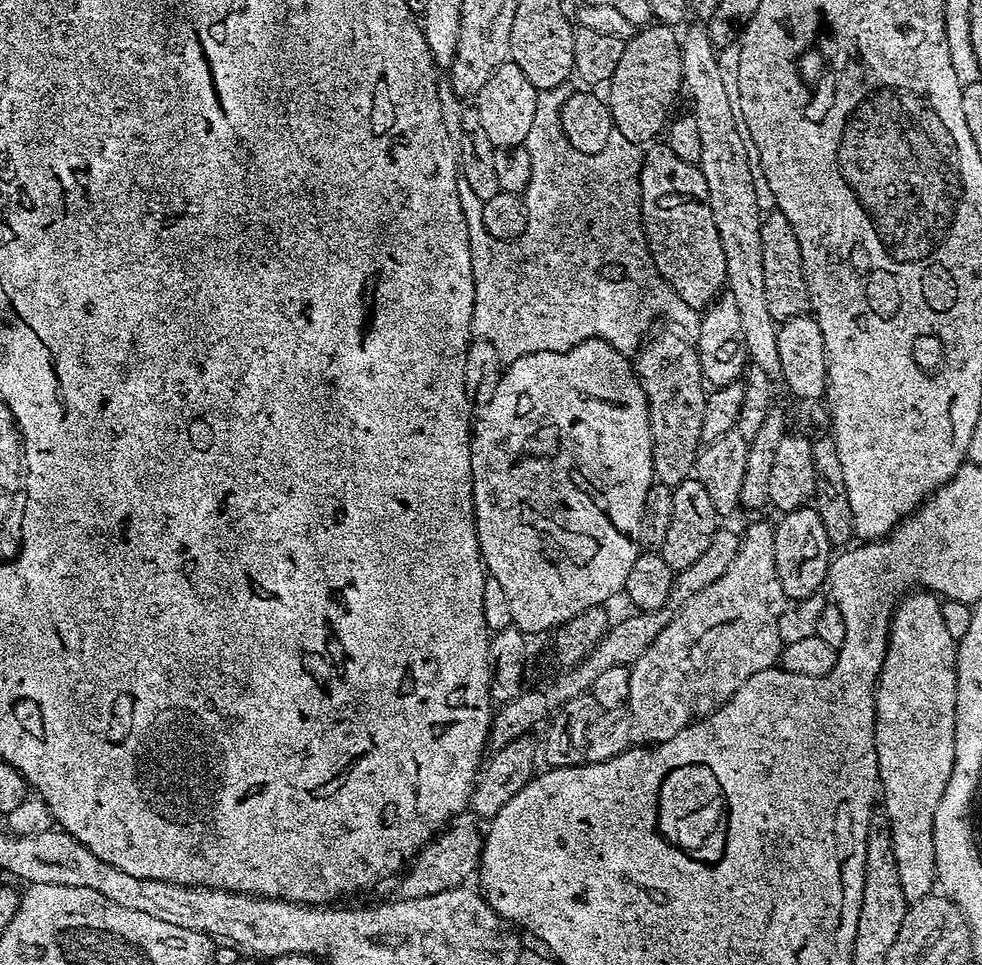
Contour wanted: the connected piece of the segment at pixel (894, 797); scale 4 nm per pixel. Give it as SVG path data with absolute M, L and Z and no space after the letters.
M923 590L905 595L895 605L891 620L888 649L880 664L880 677L876 680L870 744L874 749L874 772L880 775L880 800L884 803L884 816L888 819L886 837L892 847L892 865L896 868L901 895L905 901L911 902L929 895L934 888L932 812L940 800L943 784L950 771L950 753L953 748L952 710L956 699L956 674L950 649L954 642L942 626L937 597Z

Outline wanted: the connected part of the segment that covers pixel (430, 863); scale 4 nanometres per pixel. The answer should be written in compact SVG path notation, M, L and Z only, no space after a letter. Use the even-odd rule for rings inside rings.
M460 818L449 823L439 835L429 840L412 857L406 871L395 881L395 884L397 883L395 895L399 899L427 898L429 894L442 894L442 890L467 885L469 883L467 880L477 875L480 851L484 848L484 836L481 829L480 832L476 829L474 821L464 819Z

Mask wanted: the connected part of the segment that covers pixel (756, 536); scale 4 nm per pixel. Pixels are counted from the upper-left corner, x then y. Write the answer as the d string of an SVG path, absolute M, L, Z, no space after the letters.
M756 524L748 533L743 533L740 549L723 574L710 582L706 590L694 594L685 604L679 605L675 609L676 613L673 611L669 615L664 629L628 668L626 721L628 739L633 745L655 746L674 738L678 730L693 720L708 716L715 708L722 707L738 690L738 686L746 682L746 678L754 678L754 674L777 663L778 644L770 623L772 592L774 596L772 528Z

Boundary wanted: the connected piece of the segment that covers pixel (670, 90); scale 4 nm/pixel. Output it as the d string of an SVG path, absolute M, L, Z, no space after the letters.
M655 22L633 31L629 40L624 41L622 58L618 58L618 66L614 66L614 74L609 78L606 91L606 103L608 112L612 116L612 127L615 135L628 138L630 142L641 146L655 141L656 135L663 133L666 128L666 121L673 111L672 103L676 100L676 95L681 95L683 78L682 62L680 61L681 41L677 33L667 24L657 24Z

